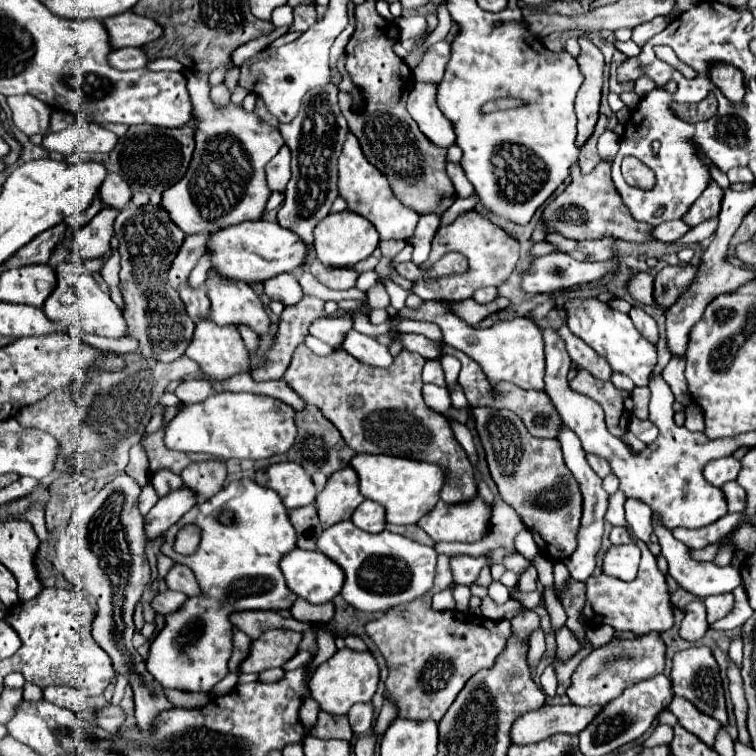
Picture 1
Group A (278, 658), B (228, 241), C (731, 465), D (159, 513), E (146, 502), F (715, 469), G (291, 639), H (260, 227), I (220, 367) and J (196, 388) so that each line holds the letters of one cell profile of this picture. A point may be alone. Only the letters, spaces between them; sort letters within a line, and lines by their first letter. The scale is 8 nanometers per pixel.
A G
B H
C F
D
E
I
J

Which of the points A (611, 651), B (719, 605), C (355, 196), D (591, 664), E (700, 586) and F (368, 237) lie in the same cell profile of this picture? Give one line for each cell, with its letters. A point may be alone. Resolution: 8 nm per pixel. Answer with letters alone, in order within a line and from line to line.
A D
B
C
E
F

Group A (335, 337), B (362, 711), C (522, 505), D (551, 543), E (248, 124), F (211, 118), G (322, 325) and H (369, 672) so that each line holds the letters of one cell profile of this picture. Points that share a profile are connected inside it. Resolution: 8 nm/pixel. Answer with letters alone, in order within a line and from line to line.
A G
B
C D
E F
H

